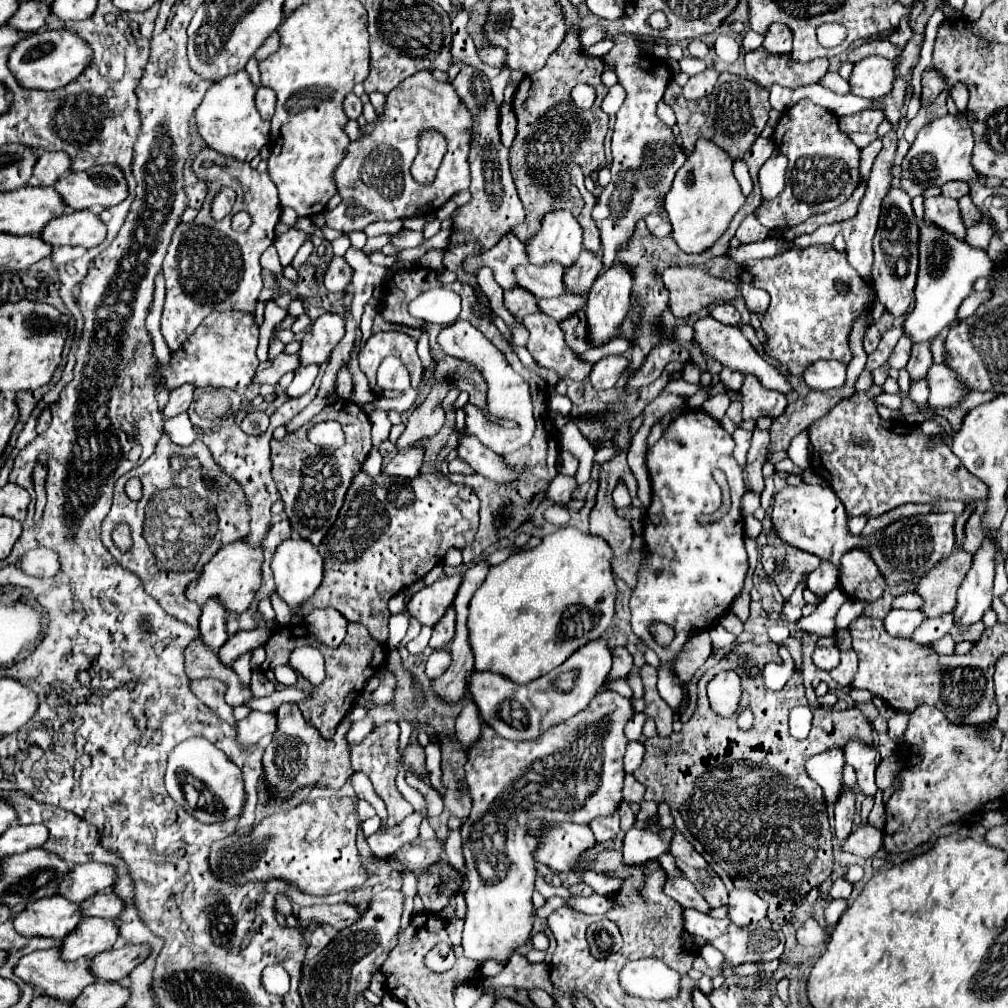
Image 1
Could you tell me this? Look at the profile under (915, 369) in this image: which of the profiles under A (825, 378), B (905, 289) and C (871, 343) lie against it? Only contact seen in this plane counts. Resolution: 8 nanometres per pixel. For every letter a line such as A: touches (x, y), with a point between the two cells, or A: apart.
A: apart
B: apart
C: apart

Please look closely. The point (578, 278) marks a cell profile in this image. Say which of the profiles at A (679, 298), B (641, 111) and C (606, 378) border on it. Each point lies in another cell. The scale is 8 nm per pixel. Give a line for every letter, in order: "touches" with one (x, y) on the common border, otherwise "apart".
A: apart
B: touches (601, 262)
C: apart

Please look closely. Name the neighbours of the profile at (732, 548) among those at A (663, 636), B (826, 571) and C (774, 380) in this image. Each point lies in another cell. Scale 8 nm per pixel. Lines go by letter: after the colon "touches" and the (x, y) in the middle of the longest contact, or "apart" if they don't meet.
A: touches (653, 636)
B: apart
C: apart

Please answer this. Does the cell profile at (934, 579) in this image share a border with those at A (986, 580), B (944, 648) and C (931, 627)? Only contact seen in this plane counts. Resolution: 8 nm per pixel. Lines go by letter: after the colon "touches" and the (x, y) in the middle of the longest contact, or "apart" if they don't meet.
A: touches (960, 584)
B: apart
C: touches (937, 616)

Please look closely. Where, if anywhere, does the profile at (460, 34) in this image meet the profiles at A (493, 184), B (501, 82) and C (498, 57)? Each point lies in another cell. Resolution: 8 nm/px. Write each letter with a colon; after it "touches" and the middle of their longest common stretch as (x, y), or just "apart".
A: touches (477, 70)
B: touches (497, 74)
C: touches (485, 62)

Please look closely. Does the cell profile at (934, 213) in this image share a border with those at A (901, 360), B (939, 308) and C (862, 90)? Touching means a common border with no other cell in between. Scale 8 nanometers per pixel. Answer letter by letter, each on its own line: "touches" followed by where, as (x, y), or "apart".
A: apart
B: touches (943, 229)
C: apart

